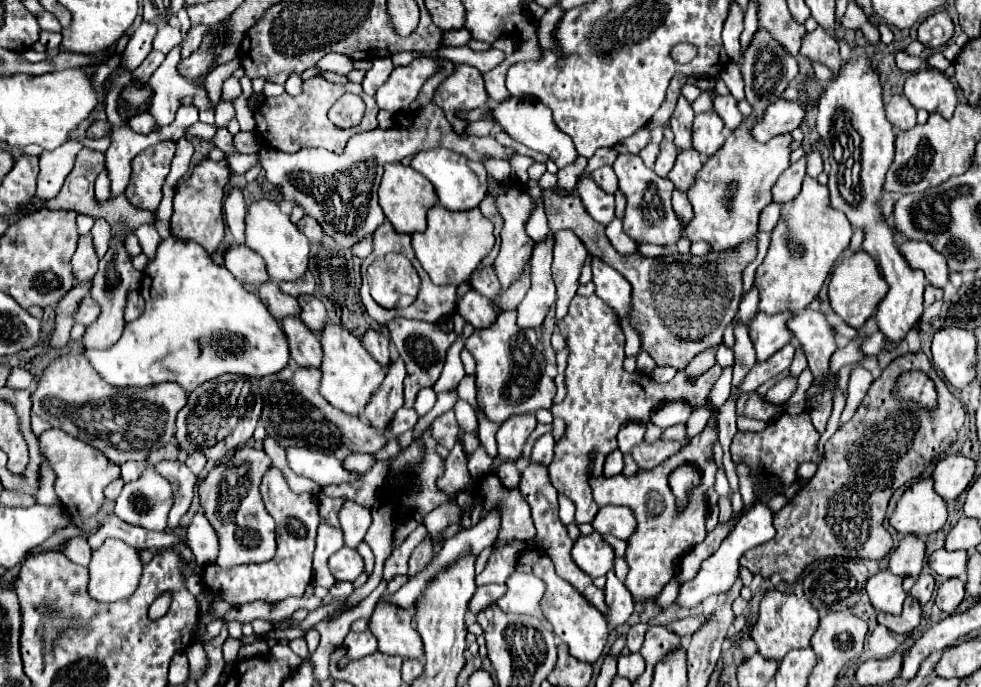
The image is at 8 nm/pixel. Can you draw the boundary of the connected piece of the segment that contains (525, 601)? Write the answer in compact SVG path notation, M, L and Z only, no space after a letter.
M514 572L506 580L508 592L496 602L504 612L512 614L540 614L540 600L544 596L544 582L532 574Z

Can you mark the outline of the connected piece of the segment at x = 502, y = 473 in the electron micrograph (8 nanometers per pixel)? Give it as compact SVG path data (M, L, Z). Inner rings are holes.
M504 462L498 470L496 476L506 484L506 488L518 488L518 468L514 462Z

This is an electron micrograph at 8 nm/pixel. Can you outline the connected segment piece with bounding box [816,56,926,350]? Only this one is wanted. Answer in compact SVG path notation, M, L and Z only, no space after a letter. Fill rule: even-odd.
M858 56L844 64L838 76L828 84L824 96L818 102L818 118L816 128L822 142L830 148L830 200L836 210L842 210L854 228L864 232L862 248L878 262L884 280L890 290L886 298L880 302L876 310L878 326L886 334L890 348L898 346L912 328L912 324L922 316L924 272L910 268L906 258L896 246L896 228L890 226L880 210L880 196L884 188L884 174L892 166L894 160L894 128L886 120L882 90L878 82L878 74L870 68L868 60Z

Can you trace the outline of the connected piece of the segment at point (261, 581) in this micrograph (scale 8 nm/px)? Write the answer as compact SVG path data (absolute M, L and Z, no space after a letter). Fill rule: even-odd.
M270 468L260 484L260 494L266 510L276 520L276 556L262 564L236 566L224 570L218 564L210 564L204 570L204 584L222 594L222 600L230 604L246 604L254 600L278 602L288 596L302 596L306 586L312 582L312 554L318 528L318 504L312 494L296 494L290 490L284 474L278 468Z

